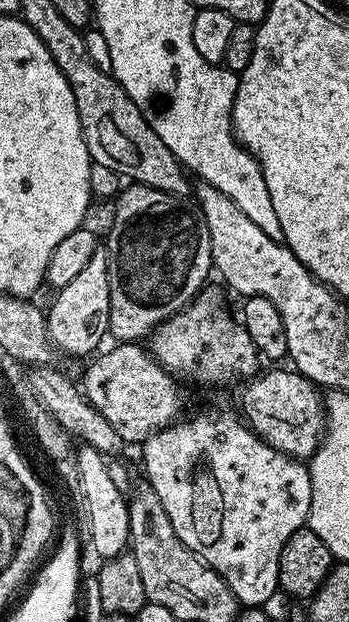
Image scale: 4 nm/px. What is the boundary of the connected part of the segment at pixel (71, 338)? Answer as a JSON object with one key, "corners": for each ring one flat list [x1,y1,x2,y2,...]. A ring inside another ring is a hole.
{"corners":[[98,250,94,258,90,258,90,263,53,296,56,297,53,298,52,305,47,305,46,308,49,340,68,356,91,357,101,347,99,344,103,342,104,336,109,335,110,278,107,251]]}

